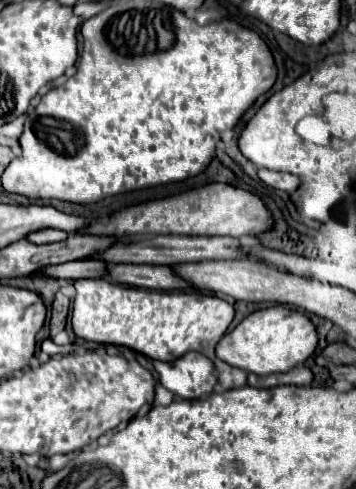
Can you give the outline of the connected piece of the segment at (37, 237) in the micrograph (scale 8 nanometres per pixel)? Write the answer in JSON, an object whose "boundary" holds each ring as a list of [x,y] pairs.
{"boundary":[[[42,229],[42,231],[36,231],[32,235],[28,235],[28,239],[32,243],[56,243],[56,241],[66,241],[68,239],[68,233],[60,231],[60,229]]]}

